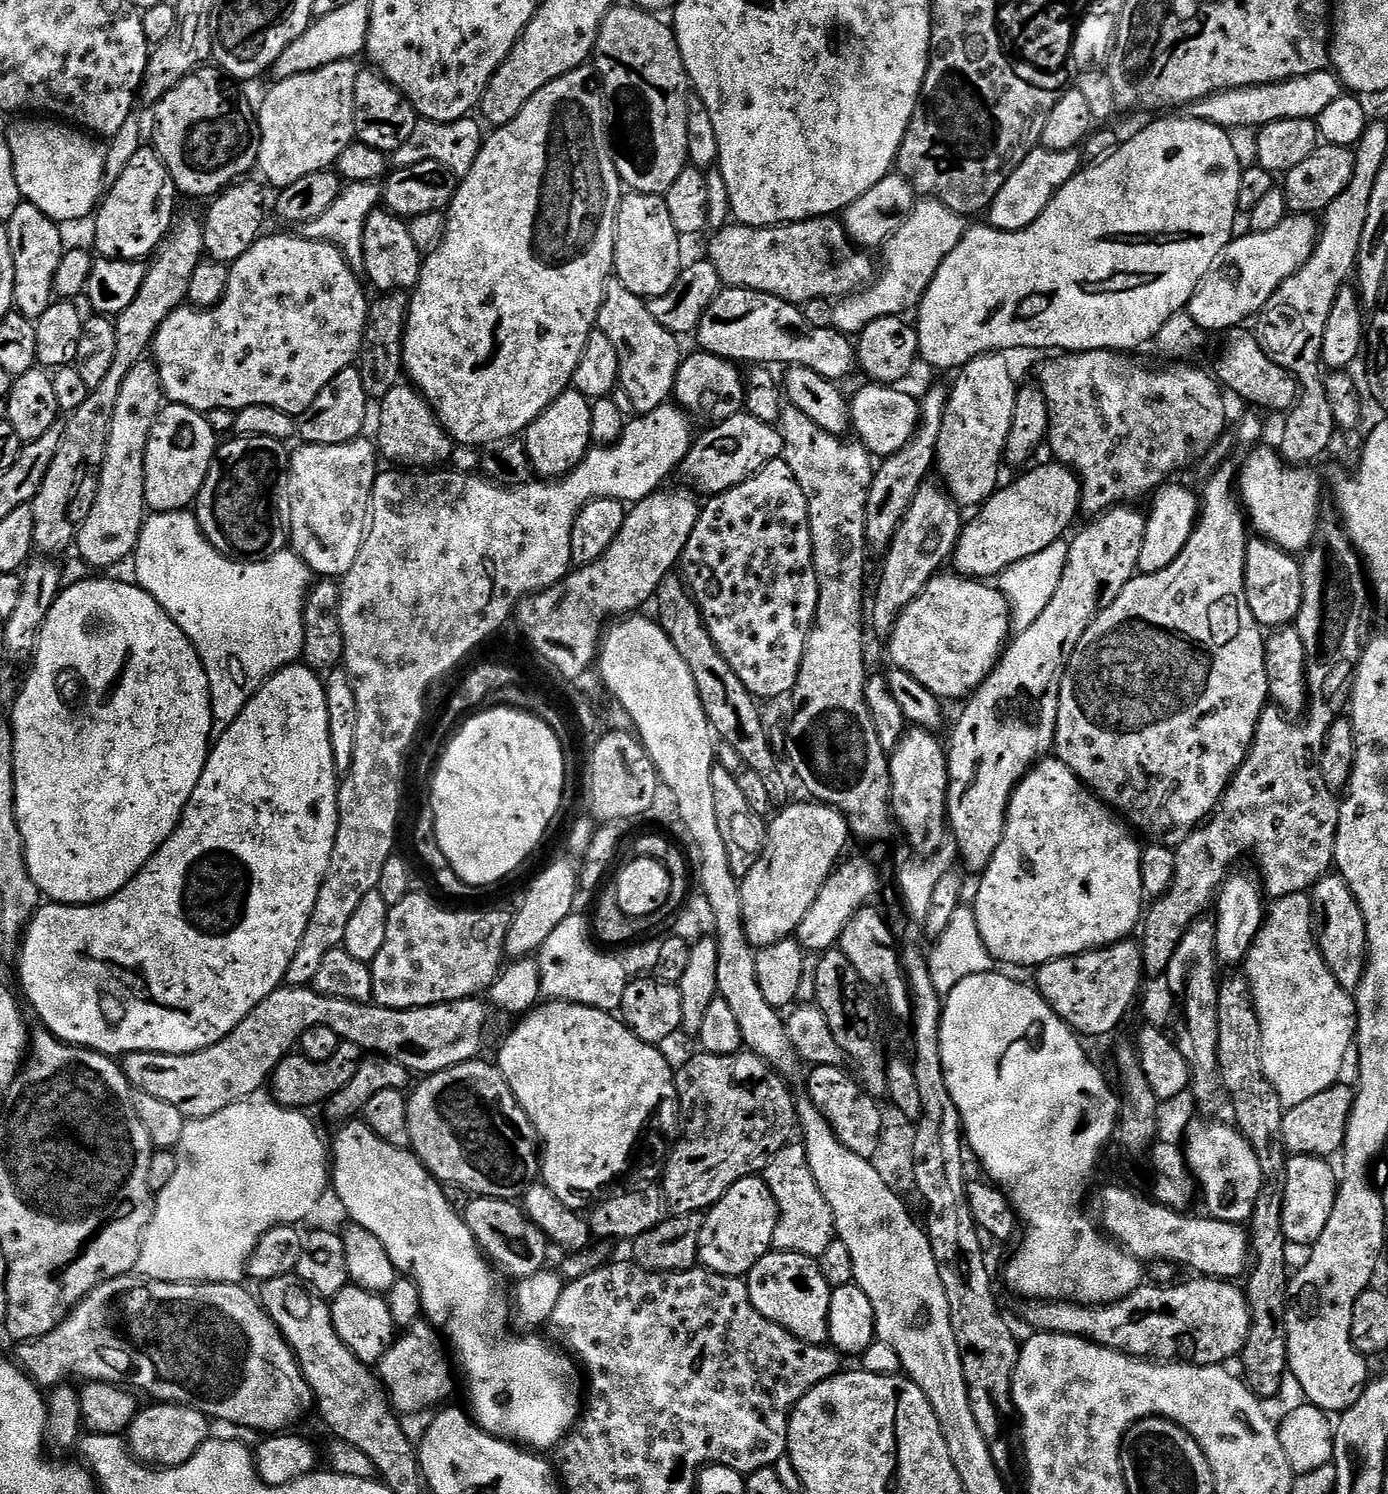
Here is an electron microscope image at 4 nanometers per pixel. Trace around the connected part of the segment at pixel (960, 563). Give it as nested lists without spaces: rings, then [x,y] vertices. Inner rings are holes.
[[[1059,462],[1051,463],[1033,472],[1025,471],[1020,474],[1025,476],[1018,477],[1013,484],[1004,484],[979,506],[977,516],[963,525],[954,551],[955,571],[961,577],[991,581],[1008,567],[1061,539],[1059,536],[1071,526],[1076,512],[1081,511],[1080,481],[1071,468]]]

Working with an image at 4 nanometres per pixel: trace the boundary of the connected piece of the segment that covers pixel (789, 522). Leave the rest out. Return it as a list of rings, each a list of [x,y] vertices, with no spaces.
[[[779,458],[769,461],[768,464],[759,469],[756,473],[749,477],[748,480],[743,481],[741,484],[735,486],[734,488],[720,495],[713,495],[707,502],[709,503],[706,506],[704,504],[701,507],[700,516],[689,536],[687,544],[685,545],[685,548],[681,555],[680,570],[682,568],[682,574],[684,576],[682,578],[684,584],[688,589],[690,595],[692,596],[701,616],[703,617],[704,628],[709,632],[709,636],[713,640],[714,646],[716,647],[717,651],[720,652],[721,658],[724,659],[729,668],[733,670],[733,674],[737,676],[741,684],[744,686],[745,690],[749,692],[752,697],[758,700],[761,700],[761,698],[776,698],[778,696],[781,696],[781,698],[785,697],[786,695],[789,695],[790,691],[797,682],[798,670],[801,668],[801,660],[804,657],[805,642],[808,640],[808,635],[812,630],[812,624],[816,618],[817,612],[818,584],[816,571],[813,568],[812,531],[810,530],[810,526],[808,525],[806,500],[803,497],[802,490],[799,489],[798,482],[795,481],[794,474],[786,466],[786,462],[783,460],[783,458]]]

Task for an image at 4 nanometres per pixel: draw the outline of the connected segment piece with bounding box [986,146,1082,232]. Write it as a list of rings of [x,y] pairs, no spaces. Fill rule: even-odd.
[[[1037,146],[1029,152],[1021,164],[1006,178],[1002,190],[994,198],[994,202],[986,213],[987,223],[1002,232],[1020,232],[1029,228],[1046,210],[1046,206],[1054,198],[1054,194],[1070,178],[1082,168],[1082,156],[1079,151],[1049,152],[1043,146]]]

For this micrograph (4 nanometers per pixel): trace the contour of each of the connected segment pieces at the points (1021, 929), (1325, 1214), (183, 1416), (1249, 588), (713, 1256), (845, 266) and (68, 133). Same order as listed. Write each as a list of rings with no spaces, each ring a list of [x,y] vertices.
[[[1041,759],[1012,792],[1002,842],[976,888],[978,934],[991,959],[1004,964],[1039,966],[1063,956],[1077,956],[1127,941],[1135,928],[1137,931],[1146,908],[1140,869],[1141,841],[1062,761],[1047,759]]]
[[[1317,1156],[1289,1157],[1285,1182],[1282,1185],[1281,1222],[1287,1243],[1309,1246],[1322,1234],[1325,1224],[1333,1212],[1338,1187],[1338,1174],[1329,1161]]]
[[[152,1402],[149,1405],[126,1424],[126,1448],[135,1459],[149,1466],[184,1464],[209,1439],[209,1421],[198,1410],[167,1402]]]
[[[1252,538],[1246,550],[1244,589],[1250,614],[1264,630],[1287,629],[1295,625],[1302,609],[1303,574],[1301,561],[1295,555],[1284,552],[1263,538]]]
[[[741,1175],[707,1209],[703,1217],[704,1225],[701,1223],[698,1228],[697,1261],[709,1272],[747,1277],[748,1271],[772,1248],[776,1213],[776,1200],[772,1191],[762,1183],[759,1175]]]
[[[819,216],[775,228],[729,224],[729,228],[713,234],[706,253],[708,263],[729,288],[780,296],[787,304],[804,306],[807,300],[820,300],[823,296],[847,298],[869,287],[878,275],[877,265],[872,265],[868,257],[871,255],[854,247],[839,219]]]
[[[20,118],[17,120],[20,121],[8,132],[6,145],[9,150],[9,158],[12,160],[13,178],[17,182],[21,197],[33,204],[38,211],[53,222],[80,220],[83,216],[91,217],[102,196],[100,182],[102,178],[104,179],[106,166],[105,153],[96,149],[95,142],[97,143],[97,141],[64,122],[53,122],[48,118]]]

